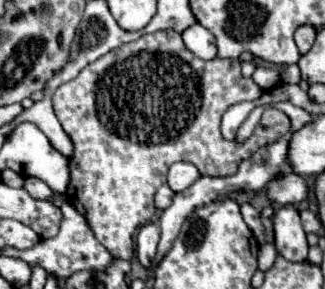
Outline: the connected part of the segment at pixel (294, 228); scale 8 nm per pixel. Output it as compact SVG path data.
M292 205L280 207L274 213L274 237L278 253L288 261L306 261L308 243L300 223L300 215Z

